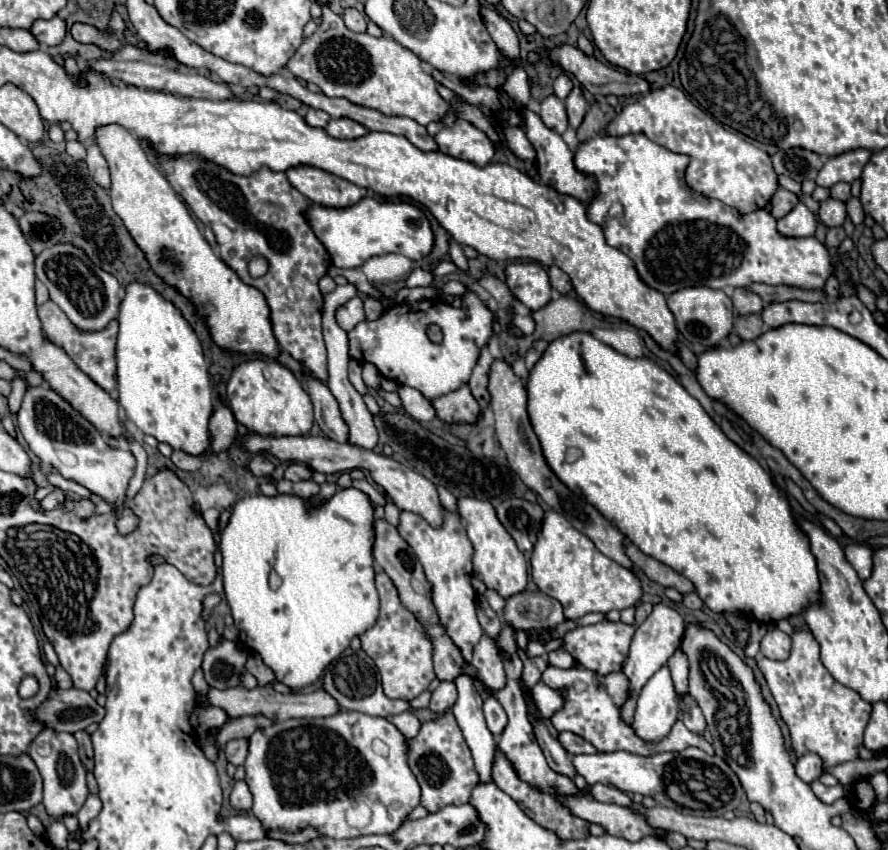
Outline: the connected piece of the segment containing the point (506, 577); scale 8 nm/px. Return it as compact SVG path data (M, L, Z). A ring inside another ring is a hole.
M458 498L458 514L466 526L468 538L474 546L474 576L480 578L488 588L494 588L502 598L514 596L522 592L528 584L528 566L524 554L518 550L516 542L512 542L512 536L504 526L500 526L500 520L496 518L496 510L490 502L478 500L478 498Z

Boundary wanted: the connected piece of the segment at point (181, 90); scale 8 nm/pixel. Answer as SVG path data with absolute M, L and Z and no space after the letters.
M133 46L123 47L125 50L123 60L110 58L107 60L96 60L96 62L88 62L90 68L94 68L96 72L102 72L104 76L108 76L114 82L124 82L124 84L134 84L138 88L150 88L150 90L162 90L162 92L170 92L170 94L180 94L180 96L192 96L192 98L208 98L208 100L230 100L234 98L234 92L228 84L224 82L214 82L208 76L200 74L196 70L178 67L171 60L164 60L158 56L152 56L147 52L137 49Z

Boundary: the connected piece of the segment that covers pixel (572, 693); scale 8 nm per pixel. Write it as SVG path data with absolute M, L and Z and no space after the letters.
M546 666L544 674L542 674L542 682L552 688L552 690L564 690L564 706L550 718L552 726L558 732L574 732L578 736L582 736L584 740L592 742L596 746L596 750L600 752L616 752L616 750L626 750L632 754L640 754L640 756L648 756L648 754L656 754L656 752L676 752L676 750L684 750L688 746L696 746L708 754L714 754L712 746L698 734L690 732L680 720L672 726L672 732L658 744L648 744L642 742L632 726L624 724L620 720L620 706L626 700L628 694L628 680L622 672L614 672L608 676L598 676L586 668L570 668L570 670L562 670L556 666Z

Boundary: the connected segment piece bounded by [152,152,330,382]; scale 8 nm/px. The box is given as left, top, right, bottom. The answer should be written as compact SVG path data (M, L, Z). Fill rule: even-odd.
M152 152L152 158L160 164L168 182L184 198L188 208L212 228L220 258L234 268L246 284L256 286L266 296L280 348L300 360L318 380L326 382L328 370L318 280L326 274L330 256L308 222L308 200L288 182L284 172L262 168L244 178L198 156L166 158ZM254 256L262 256L268 262L268 272L260 278L252 278L248 272L248 262Z

